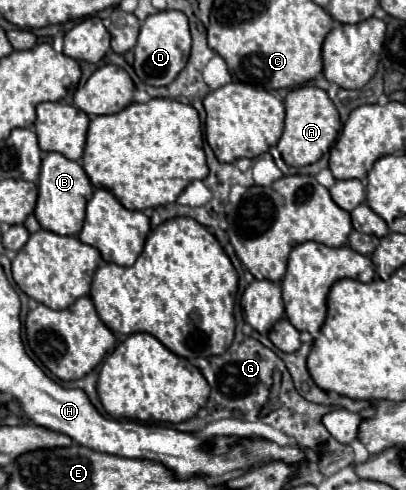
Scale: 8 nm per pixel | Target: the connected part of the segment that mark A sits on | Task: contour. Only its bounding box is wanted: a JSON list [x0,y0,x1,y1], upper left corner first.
[276,86,340,168]

